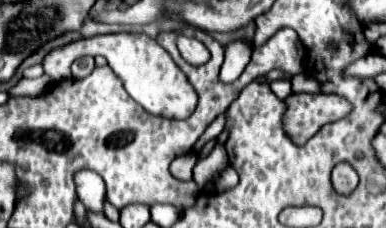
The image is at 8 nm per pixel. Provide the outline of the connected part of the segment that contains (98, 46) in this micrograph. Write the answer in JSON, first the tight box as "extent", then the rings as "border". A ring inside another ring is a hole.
{"extent":[41,32,197,120],"border":[[[115,32],[115,34],[97,34],[97,36],[91,36],[91,38],[81,38],[81,40],[75,40],[75,42],[69,42],[65,46],[59,46],[59,48],[51,50],[43,58],[41,66],[51,80],[59,82],[59,80],[65,80],[67,76],[71,76],[69,66],[77,58],[97,56],[97,54],[101,54],[109,62],[111,70],[121,78],[129,96],[139,106],[143,106],[149,114],[183,120],[183,118],[191,116],[191,112],[195,110],[197,92],[191,88],[191,82],[179,70],[179,66],[173,62],[173,58],[157,44],[157,40],[143,34],[143,32],[139,32],[139,34]]]}

